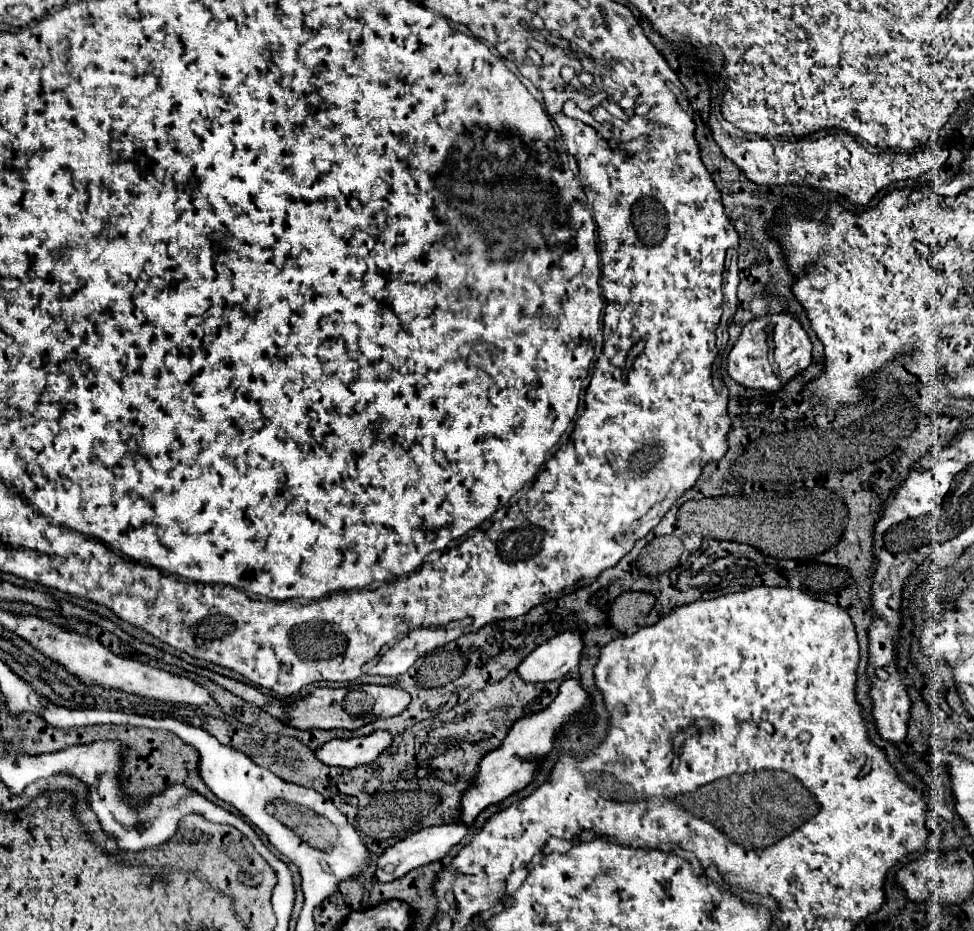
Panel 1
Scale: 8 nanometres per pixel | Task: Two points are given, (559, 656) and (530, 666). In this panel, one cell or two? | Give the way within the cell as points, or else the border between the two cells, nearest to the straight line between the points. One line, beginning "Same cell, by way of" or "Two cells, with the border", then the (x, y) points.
Same cell, by way of (546, 671)

